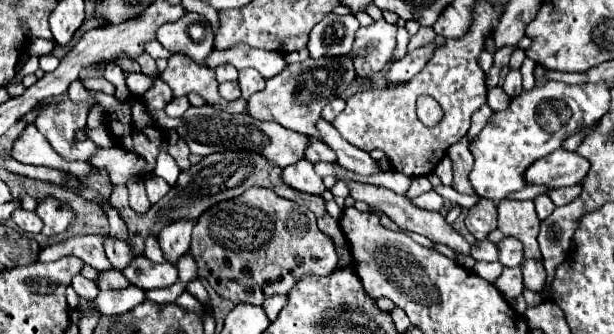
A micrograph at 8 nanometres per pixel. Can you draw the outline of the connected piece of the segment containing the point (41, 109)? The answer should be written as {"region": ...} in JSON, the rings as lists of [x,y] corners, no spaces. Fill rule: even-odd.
{"region":[[[65,92],[63,96],[55,96],[55,98],[46,98],[35,104],[37,116],[35,116],[35,126],[37,130],[49,140],[49,144],[67,160],[83,160],[87,162],[89,156],[97,150],[97,146],[93,142],[75,142],[73,136],[77,130],[83,130],[87,124],[87,114],[93,108],[93,102],[73,102],[69,98],[69,94]]]}

